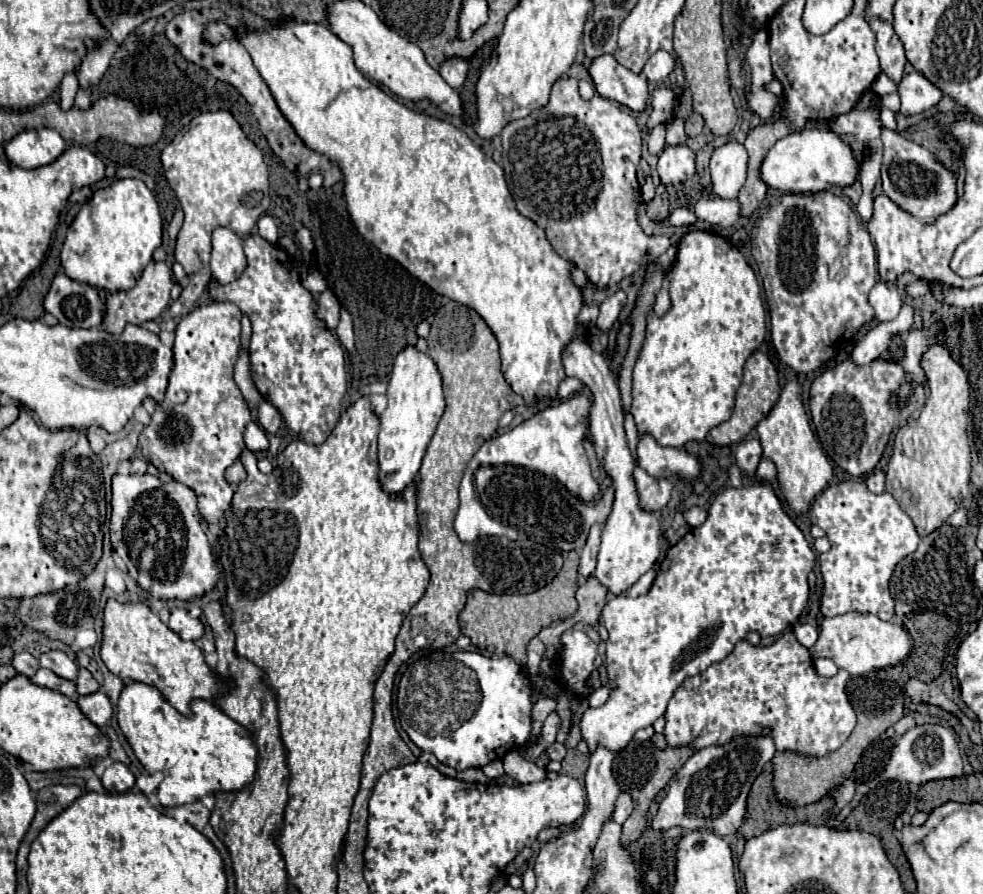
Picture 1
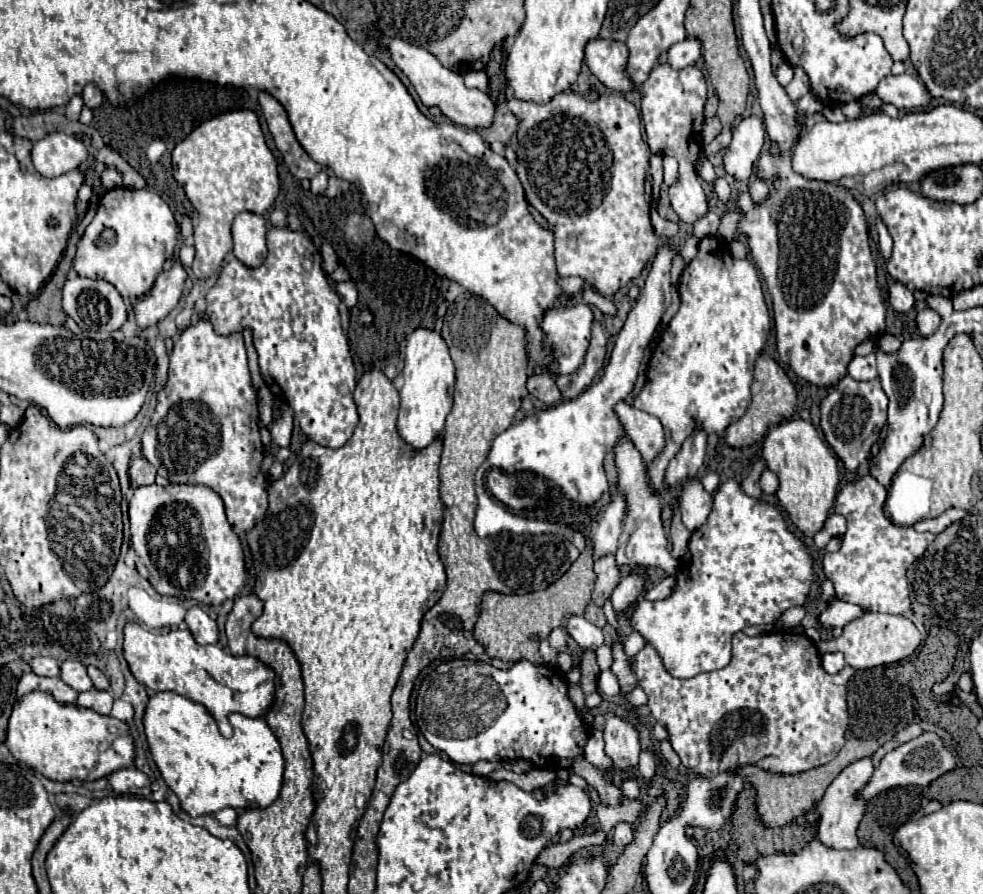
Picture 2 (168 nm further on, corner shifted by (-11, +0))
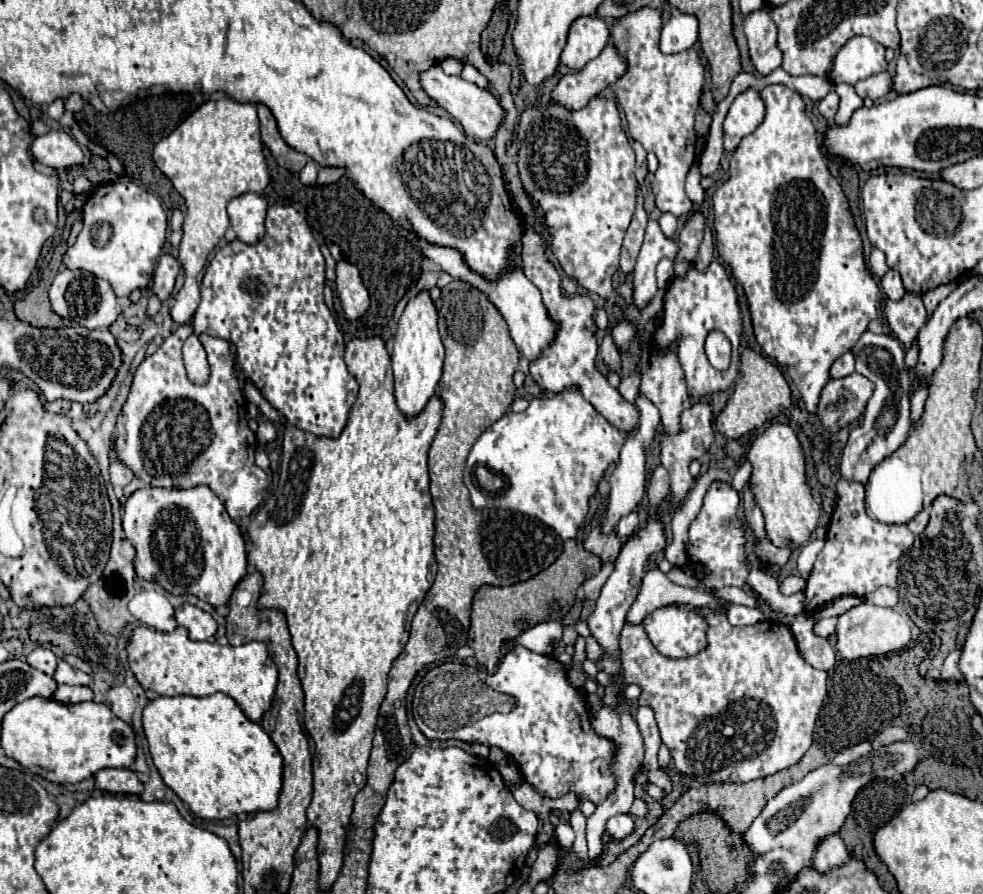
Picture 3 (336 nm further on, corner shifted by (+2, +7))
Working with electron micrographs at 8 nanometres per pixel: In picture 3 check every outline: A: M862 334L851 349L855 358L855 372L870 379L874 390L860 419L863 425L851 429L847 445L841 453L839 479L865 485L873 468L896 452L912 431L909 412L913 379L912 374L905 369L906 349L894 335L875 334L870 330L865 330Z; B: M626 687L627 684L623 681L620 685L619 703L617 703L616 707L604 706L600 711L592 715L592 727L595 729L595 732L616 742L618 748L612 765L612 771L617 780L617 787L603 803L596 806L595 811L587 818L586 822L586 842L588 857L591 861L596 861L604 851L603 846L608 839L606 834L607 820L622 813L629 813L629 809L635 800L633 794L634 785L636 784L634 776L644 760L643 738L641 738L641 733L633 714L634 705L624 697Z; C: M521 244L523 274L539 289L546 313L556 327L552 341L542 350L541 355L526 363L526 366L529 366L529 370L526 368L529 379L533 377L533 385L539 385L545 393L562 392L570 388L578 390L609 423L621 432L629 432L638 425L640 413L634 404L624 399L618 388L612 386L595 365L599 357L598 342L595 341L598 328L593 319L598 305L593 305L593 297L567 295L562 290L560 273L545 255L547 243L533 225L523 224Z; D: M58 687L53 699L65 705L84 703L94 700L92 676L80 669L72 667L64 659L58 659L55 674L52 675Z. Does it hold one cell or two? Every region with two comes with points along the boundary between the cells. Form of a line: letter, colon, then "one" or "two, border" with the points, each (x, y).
A: one
B: one
C: one
D: two, border (58, 684), (74, 685), (90, 685)

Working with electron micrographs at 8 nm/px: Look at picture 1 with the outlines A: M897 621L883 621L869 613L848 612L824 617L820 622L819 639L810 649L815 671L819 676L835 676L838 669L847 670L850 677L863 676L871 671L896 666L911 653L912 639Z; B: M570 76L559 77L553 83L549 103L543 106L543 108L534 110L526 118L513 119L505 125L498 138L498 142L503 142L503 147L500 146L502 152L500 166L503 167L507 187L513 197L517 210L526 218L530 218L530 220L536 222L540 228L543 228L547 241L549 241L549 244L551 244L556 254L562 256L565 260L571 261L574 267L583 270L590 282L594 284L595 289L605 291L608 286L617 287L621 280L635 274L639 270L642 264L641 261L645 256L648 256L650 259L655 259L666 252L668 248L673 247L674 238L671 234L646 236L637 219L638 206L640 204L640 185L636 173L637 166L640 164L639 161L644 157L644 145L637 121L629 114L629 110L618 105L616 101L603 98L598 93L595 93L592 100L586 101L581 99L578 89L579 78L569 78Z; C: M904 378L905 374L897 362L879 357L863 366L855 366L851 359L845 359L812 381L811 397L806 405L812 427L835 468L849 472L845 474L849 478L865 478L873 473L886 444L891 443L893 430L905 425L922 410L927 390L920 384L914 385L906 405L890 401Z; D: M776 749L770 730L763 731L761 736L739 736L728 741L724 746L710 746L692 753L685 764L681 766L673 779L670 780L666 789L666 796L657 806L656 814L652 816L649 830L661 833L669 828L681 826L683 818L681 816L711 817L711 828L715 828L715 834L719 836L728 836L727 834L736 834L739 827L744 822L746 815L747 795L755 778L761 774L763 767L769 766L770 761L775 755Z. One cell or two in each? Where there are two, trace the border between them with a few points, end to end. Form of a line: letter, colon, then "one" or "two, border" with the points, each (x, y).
A: two, border (814, 659), (817, 657), (827, 657), (838, 668)
B: one
C: one
D: one

